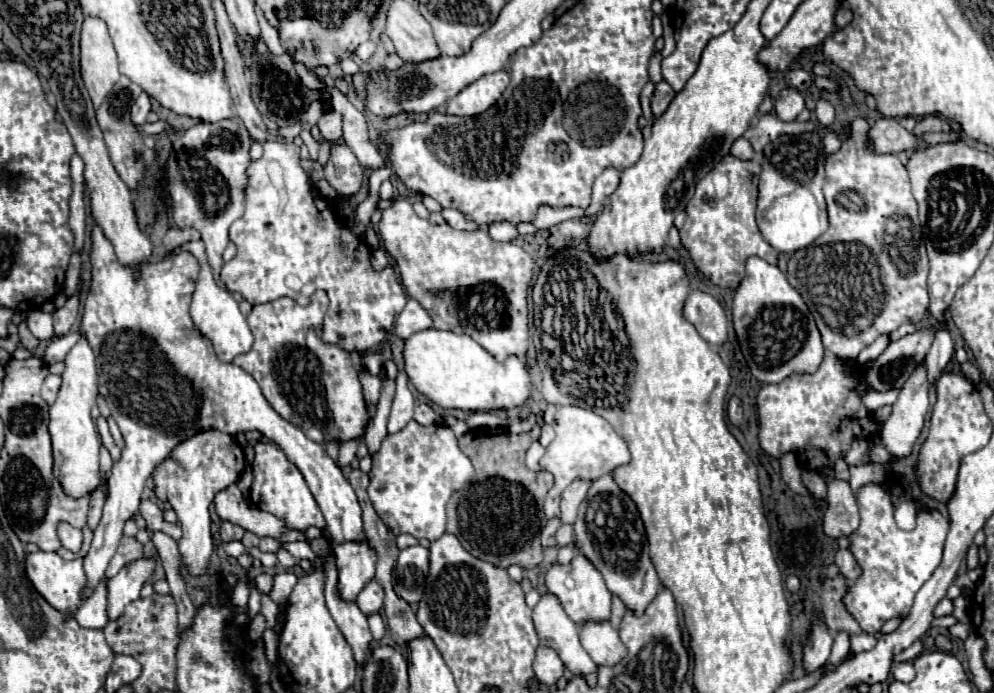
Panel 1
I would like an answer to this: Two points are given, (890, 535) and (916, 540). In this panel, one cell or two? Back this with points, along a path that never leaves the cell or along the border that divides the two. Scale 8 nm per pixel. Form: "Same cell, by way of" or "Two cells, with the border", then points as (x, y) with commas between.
Same cell, by way of (914, 538)

